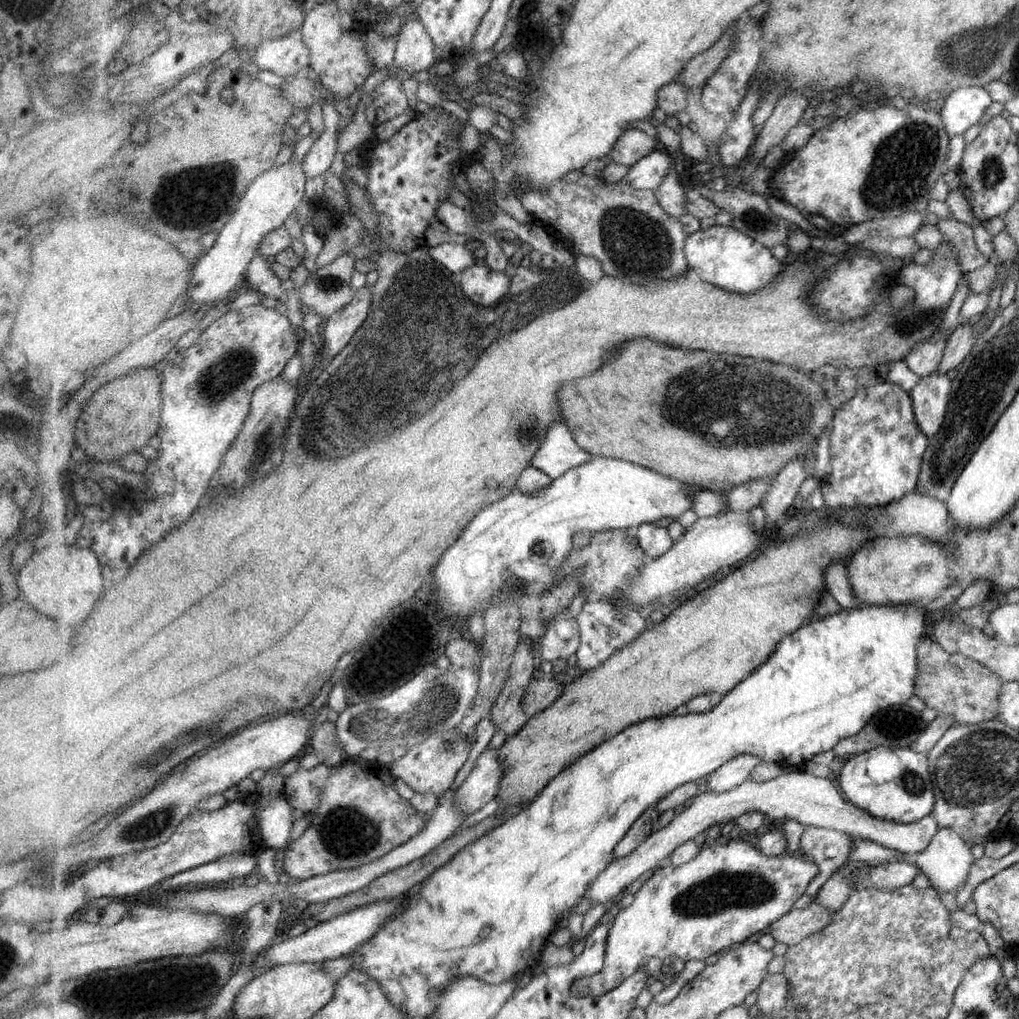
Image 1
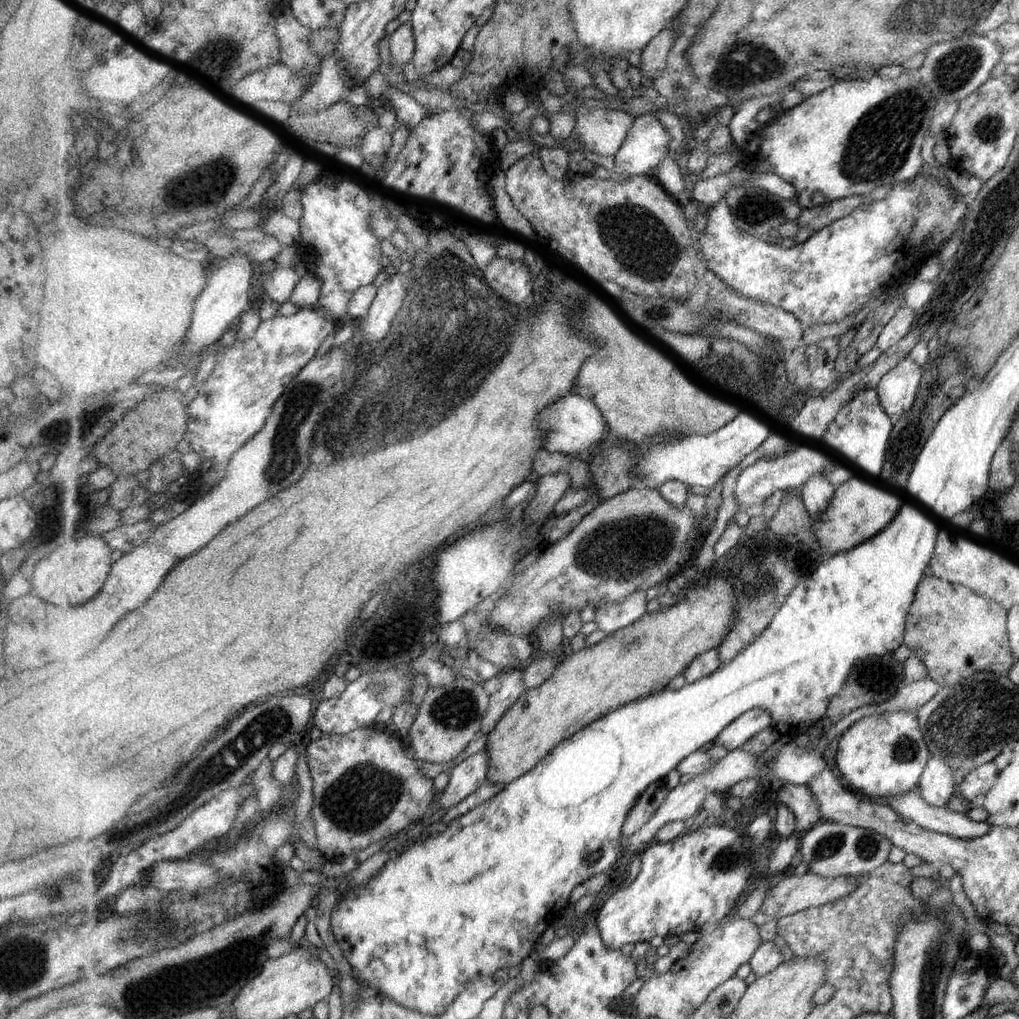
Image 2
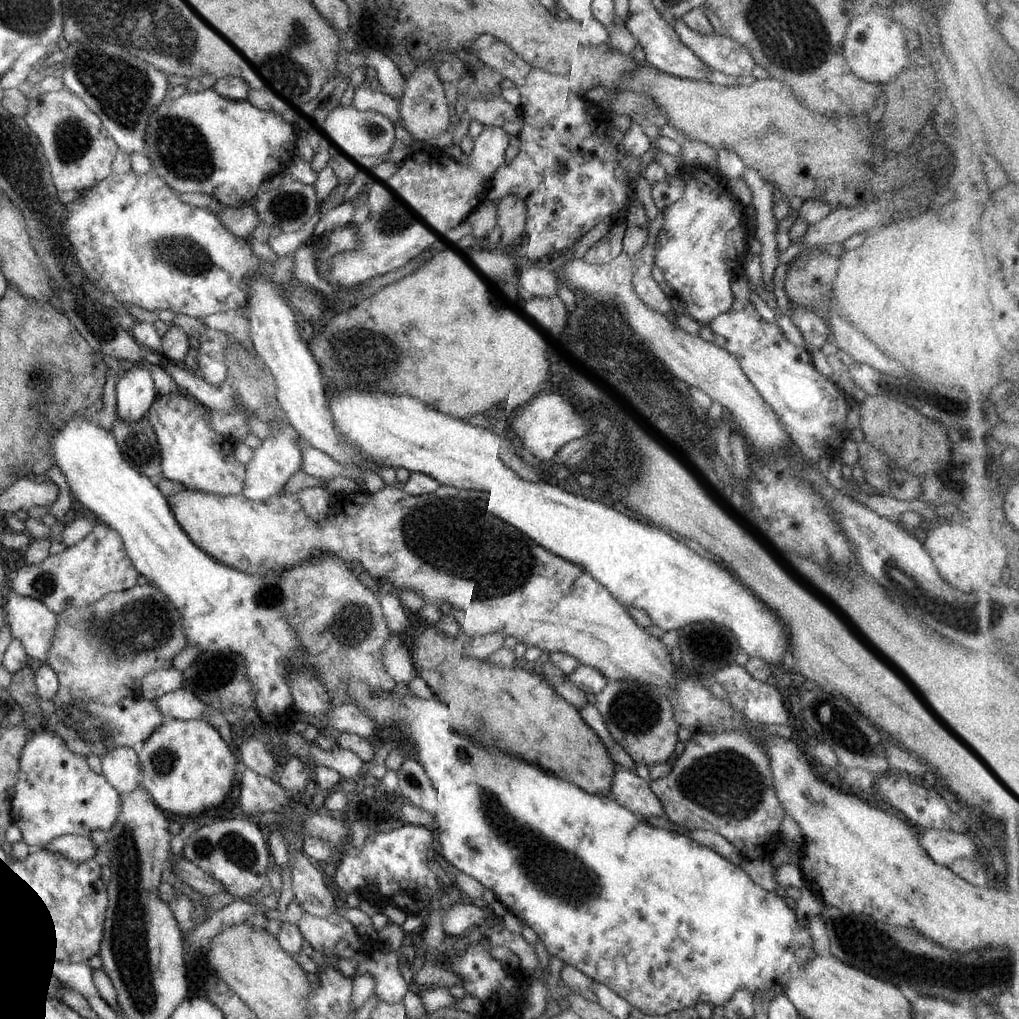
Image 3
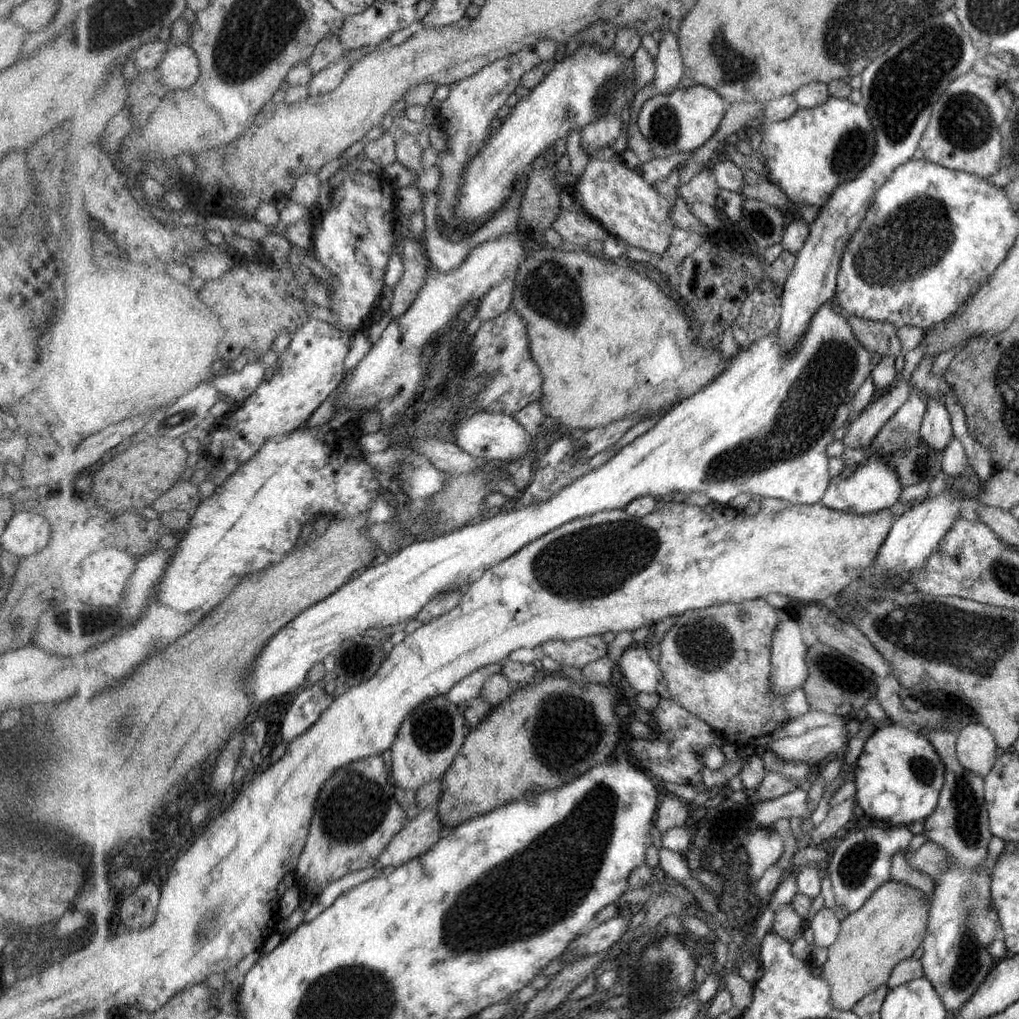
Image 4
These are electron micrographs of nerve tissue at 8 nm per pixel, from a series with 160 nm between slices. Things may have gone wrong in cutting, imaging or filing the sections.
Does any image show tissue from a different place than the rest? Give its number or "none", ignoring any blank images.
none

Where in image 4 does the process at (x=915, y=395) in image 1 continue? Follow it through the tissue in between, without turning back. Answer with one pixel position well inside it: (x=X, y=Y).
(x=936, y=430)

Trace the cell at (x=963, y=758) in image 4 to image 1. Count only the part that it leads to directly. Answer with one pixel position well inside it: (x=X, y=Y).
(x=945, y=862)

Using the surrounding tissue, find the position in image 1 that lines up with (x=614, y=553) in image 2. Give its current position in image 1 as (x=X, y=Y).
(x=598, y=580)

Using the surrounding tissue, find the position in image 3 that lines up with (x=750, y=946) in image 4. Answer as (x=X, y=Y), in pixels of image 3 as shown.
(x=364, y=941)

